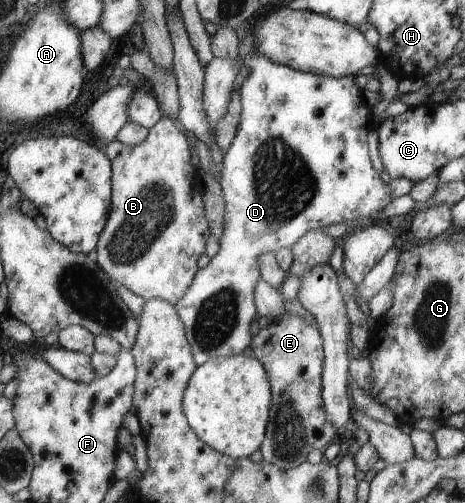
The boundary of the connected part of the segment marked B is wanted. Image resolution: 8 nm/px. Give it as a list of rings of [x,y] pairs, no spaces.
[[[162,118],[149,129],[146,139],[137,146],[129,146],[118,140],[104,149],[111,161],[110,211],[100,243],[97,244],[97,264],[120,286],[124,286],[145,300],[160,298],[175,305],[182,299],[197,275],[198,258],[206,249],[211,233],[202,203],[202,181],[190,163],[190,145],[186,135],[172,123]]]

